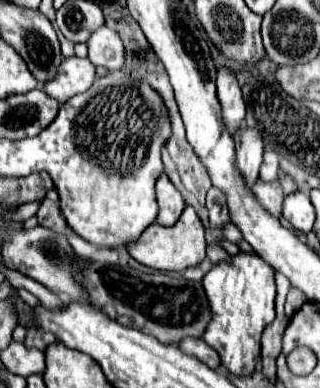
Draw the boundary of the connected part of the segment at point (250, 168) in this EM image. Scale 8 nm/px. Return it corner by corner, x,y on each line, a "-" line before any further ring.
241,125
237,129
237,133
233,133
233,139
235,139
235,145
237,145
239,171
245,177
247,185
251,187
259,177
259,167
261,167
261,161
263,161
261,133
257,133
257,129
253,129
253,127

